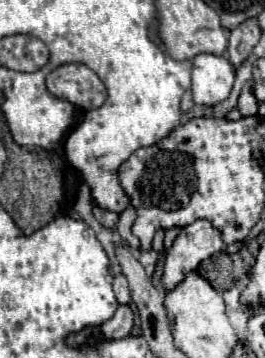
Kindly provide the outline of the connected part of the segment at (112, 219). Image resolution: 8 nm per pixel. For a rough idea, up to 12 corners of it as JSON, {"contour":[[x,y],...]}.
{"contour":[[94,207],[96,219],[105,227],[116,228],[117,213]]}

